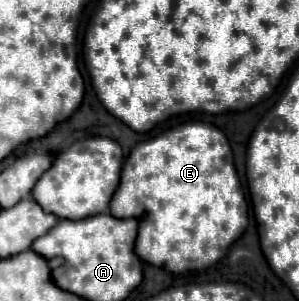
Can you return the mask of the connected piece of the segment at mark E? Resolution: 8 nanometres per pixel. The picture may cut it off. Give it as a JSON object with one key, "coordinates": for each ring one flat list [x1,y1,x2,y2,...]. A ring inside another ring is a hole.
{"coordinates":[[207,123,179,124,133,147,121,169,121,181,111,199,109,213,113,217,135,217,139,221,135,239,137,257,171,273,201,271,215,265,225,255,225,249,245,231,249,221,229,141,221,139,221,131]]}

